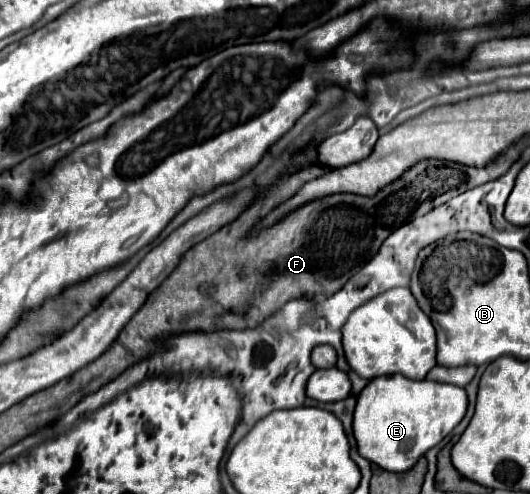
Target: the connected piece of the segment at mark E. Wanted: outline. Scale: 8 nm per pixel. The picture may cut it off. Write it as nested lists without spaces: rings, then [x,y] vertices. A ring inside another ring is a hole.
[[[404,375],[376,377],[356,397],[352,429],[358,451],[386,471],[408,471],[462,421],[466,407],[466,391],[458,385],[442,385],[428,379],[412,381]]]

